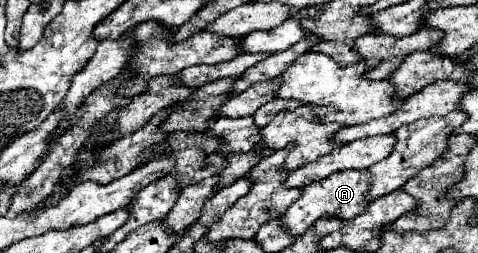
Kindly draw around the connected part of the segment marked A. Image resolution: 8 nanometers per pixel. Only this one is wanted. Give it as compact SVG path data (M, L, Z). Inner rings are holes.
M340 171L324 181L316 181L304 187L302 197L288 207L288 211L282 215L282 223L288 225L292 235L302 235L314 221L320 217L336 215L342 221L348 221L352 217L358 217L358 213L364 213L366 205L370 203L366 193L370 191L370 173L368 171Z

